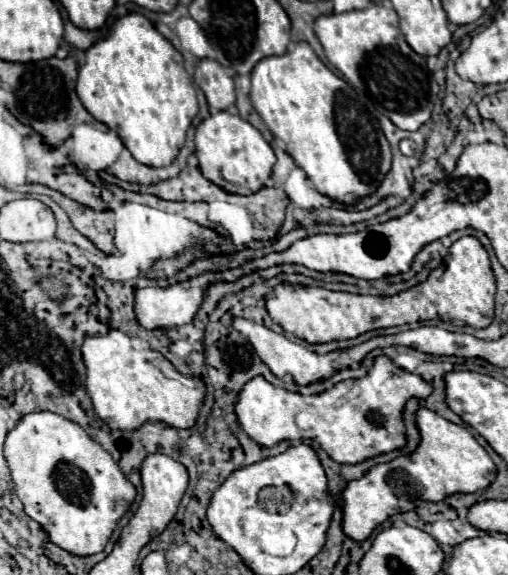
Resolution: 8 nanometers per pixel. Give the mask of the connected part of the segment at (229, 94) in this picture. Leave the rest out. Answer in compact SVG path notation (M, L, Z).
M201 60L193 74L195 84L205 92L209 108L227 110L235 104L235 84L225 68L215 60Z

